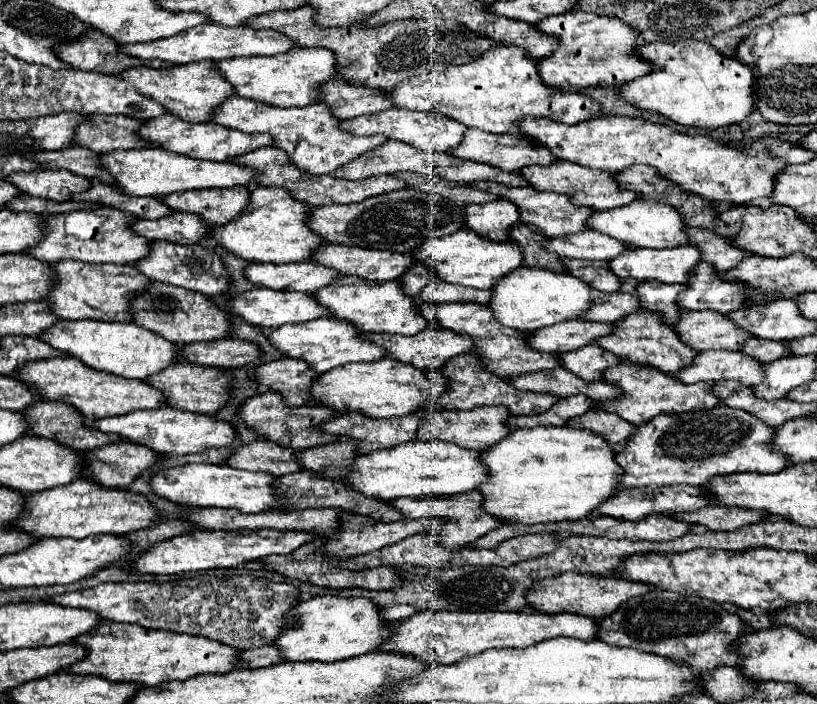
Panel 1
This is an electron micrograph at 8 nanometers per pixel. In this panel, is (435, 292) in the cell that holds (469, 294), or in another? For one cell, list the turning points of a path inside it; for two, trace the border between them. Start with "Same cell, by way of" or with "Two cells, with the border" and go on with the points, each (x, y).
Same cell, by way of (452, 296)

